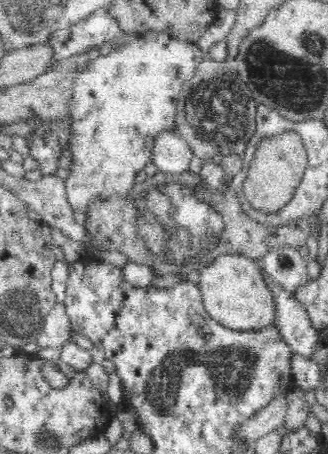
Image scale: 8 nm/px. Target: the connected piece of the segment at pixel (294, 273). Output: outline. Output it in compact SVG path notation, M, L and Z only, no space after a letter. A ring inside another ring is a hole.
M291 246L272 248L267 254L262 254L261 264L264 273L289 292L293 292L308 280L305 257L302 257L298 249Z

